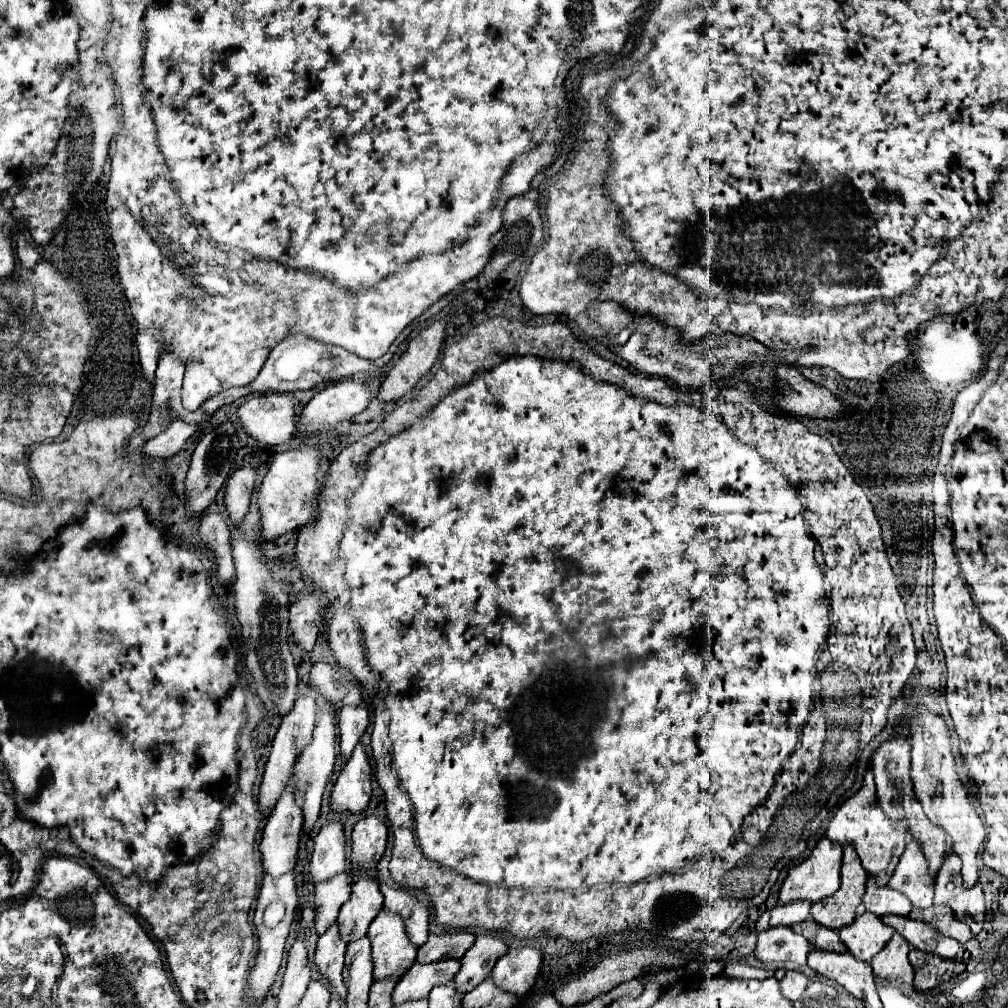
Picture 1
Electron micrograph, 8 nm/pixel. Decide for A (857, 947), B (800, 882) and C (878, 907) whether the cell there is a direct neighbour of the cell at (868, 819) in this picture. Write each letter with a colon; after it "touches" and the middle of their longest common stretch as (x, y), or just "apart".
A: apart
B: touches (832, 839)
C: touches (876, 883)

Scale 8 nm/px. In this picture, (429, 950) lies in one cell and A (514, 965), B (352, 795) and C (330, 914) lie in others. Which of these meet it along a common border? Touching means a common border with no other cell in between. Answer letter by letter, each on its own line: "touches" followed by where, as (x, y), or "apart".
A: apart
B: apart
C: apart

